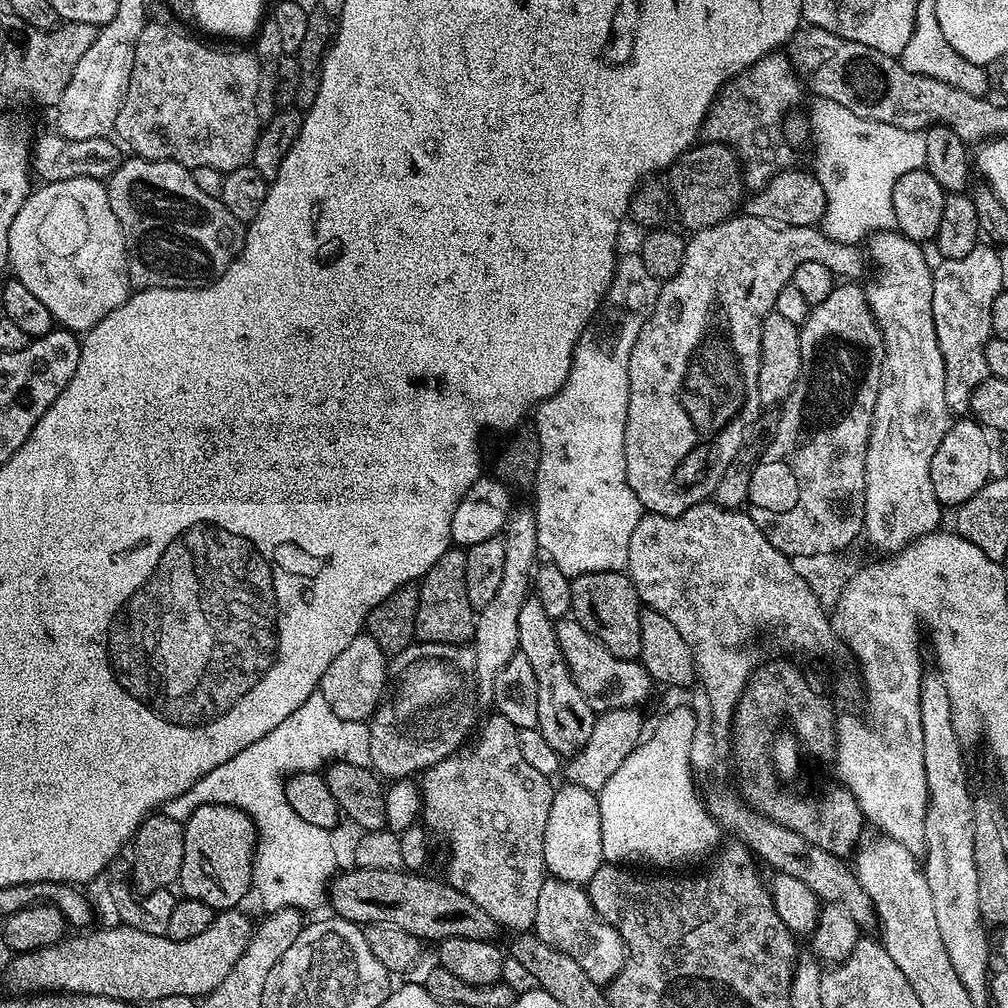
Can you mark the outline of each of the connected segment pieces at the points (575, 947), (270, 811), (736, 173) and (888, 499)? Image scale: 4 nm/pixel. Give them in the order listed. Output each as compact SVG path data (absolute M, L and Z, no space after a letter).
M545 878L538 893L534 934L550 946L570 954L595 984L607 986L624 965L624 939L596 913L587 891L579 884Z
M320 691L290 718L274 726L266 738L258 738L254 746L246 746L242 754L234 754L230 762L222 762L210 774L198 778L186 794L170 798L162 812L181 822L190 818L194 808L203 804L225 804L246 813L256 826L256 855L252 857L252 887L260 895L260 904L268 912L283 908L316 908L325 899L329 883L337 875L336 848L330 832L304 822L287 801L285 781L289 774L320 772L334 760L370 765L370 730L363 720L338 718L330 710L330 702Z
M700 142L672 163L667 169L666 187L674 212L680 215L689 233L714 226L741 211L746 196L740 157L726 144Z
M895 230L887 232L877 232L867 241L866 252L876 263L876 277L869 284L866 284L868 293L868 305L872 311L872 316L876 320L876 325L880 327L880 333L884 335L884 382L880 386L878 402L874 406L874 422L872 423L872 433L868 439L868 449L866 450L866 490L864 491L864 530L863 535L868 536L868 540L877 548L880 554L895 554L902 551L907 544L917 540L920 536L929 536L931 532L937 531L941 527L940 511L942 505L934 494L934 482L930 482L930 462L934 458L934 450L938 450L938 442L948 432L950 423L950 413L946 406L946 372L942 362L942 352L938 350L938 334L934 334L934 318L932 317L932 268L928 260L924 257L925 249L919 244L915 244L910 238L901 236Z

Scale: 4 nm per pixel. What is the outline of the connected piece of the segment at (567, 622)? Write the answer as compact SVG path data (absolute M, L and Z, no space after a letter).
M573 618L557 620L555 626L566 666L593 712L599 714L615 708L636 708L651 694L654 681L639 659L616 658L596 636L588 633Z

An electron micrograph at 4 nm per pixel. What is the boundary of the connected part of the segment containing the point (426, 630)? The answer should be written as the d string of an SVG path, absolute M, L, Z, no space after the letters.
M450 546L425 576L420 577L418 587L418 613L415 619L416 640L426 644L465 644L469 643L476 629L476 612L470 606L466 594L465 549Z

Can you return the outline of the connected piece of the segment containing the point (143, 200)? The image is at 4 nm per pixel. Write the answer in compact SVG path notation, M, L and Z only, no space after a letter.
M131 157L132 160L125 159L117 166L115 172L107 177L106 187L108 197L114 210L114 218L118 218L122 238L126 246L126 258L128 259L128 283L133 289L141 288L204 288L207 284L212 284L235 262L238 253L244 249L244 234L246 231L245 221L235 218L230 213L219 196L203 193L194 183L191 169L182 167L181 164L174 163L172 160L146 160L140 157Z

